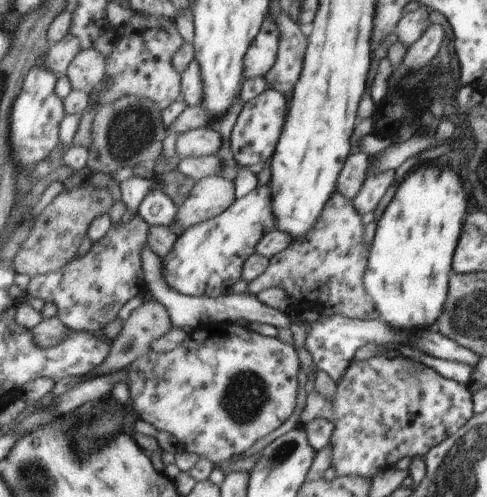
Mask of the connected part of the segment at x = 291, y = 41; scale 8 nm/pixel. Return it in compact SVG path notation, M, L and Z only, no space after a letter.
M274 6L268 15L276 18L280 30L280 50L276 66L269 72L267 78L270 86L276 90L292 92L302 76L304 58L308 52L308 36L304 34L302 26L294 22L288 12L282 12L280 6Z

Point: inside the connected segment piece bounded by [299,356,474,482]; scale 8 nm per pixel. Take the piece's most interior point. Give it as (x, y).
(384, 410)

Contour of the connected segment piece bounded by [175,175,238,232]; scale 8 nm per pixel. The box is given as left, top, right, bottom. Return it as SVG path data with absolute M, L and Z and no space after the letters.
M224 175L203 178L191 188L188 200L179 207L175 223L186 232L190 227L223 215L238 199L236 182Z

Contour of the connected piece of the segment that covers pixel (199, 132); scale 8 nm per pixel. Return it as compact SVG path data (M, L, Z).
M210 126L183 133L178 138L178 155L186 157L209 157L218 155L225 145L225 138L217 127Z

